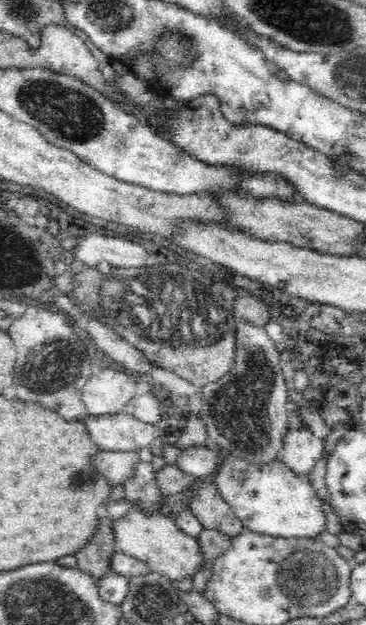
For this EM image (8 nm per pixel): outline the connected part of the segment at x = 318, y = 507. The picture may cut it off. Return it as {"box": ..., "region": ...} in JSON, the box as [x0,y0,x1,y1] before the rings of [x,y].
{"box":[214,453,327,539],"region":[[[225,453],[216,470],[214,484],[220,495],[230,505],[231,511],[237,515],[244,524],[245,529],[251,529],[269,536],[292,539],[319,539],[319,534],[327,530],[327,516],[323,514],[323,501],[317,497],[315,488],[311,485],[307,475],[298,475],[283,461],[277,459],[263,466],[255,465],[245,458],[237,458]]]}

